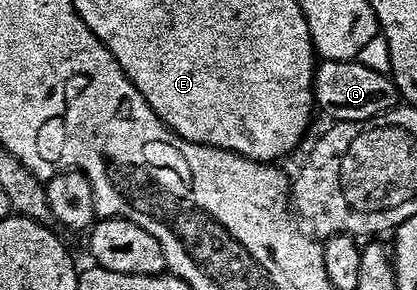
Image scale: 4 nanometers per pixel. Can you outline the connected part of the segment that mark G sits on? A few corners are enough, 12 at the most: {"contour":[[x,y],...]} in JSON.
{"contour":[[360,59],[321,60],[313,102],[333,122],[398,107],[396,84]]}

